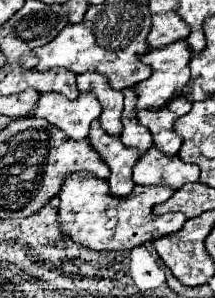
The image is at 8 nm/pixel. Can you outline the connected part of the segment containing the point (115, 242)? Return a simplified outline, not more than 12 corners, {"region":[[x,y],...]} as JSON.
{"region":[[88,171],[60,191],[60,225],[94,251],[176,233],[182,213],[152,215],[172,187],[110,195]]}

